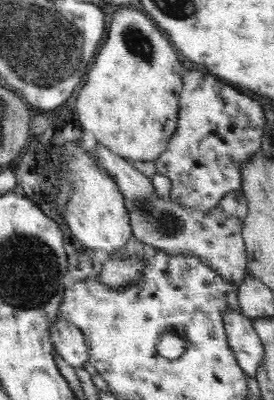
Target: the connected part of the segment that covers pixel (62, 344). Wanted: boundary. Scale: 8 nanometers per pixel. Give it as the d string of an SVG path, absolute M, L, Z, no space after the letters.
M61 318L52 325L52 342L56 353L72 367L84 367L90 359L90 346L84 332L68 320Z

